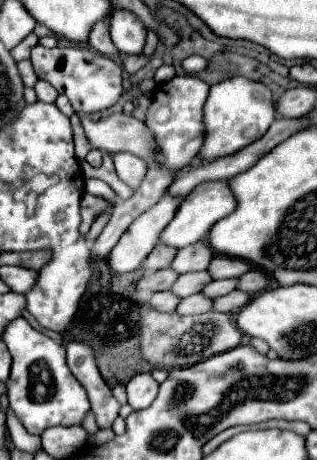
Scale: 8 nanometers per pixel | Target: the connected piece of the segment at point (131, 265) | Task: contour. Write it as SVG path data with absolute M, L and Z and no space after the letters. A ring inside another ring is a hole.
M163 197L141 217L137 217L129 229L121 235L119 243L109 255L109 263L117 273L129 273L141 267L143 259L153 251L161 231L175 217L183 197Z

